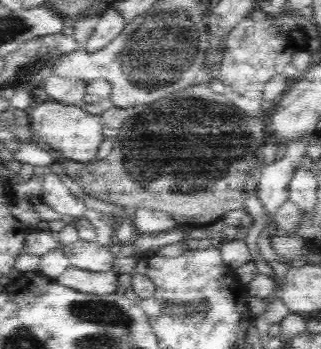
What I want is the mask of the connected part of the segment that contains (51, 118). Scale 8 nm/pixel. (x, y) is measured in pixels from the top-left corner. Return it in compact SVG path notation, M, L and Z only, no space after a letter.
M45 101L41 105L31 105L29 113L29 123L35 141L43 141L51 145L55 151L61 153L61 157L67 161L77 161L77 163L91 163L97 157L97 151L101 143L105 141L103 137L103 121L99 115L91 115L83 111L81 107L75 105L63 105L59 101Z

